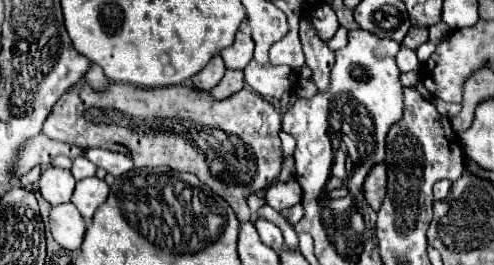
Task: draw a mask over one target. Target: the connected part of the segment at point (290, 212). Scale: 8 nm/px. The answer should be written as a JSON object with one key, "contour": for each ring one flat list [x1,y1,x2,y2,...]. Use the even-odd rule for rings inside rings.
{"contour":[[295,204,295,206,291,206,291,208,285,208,285,210,281,210,281,216,285,216,285,220,287,220,289,224,297,224,299,218,303,216,303,206,301,206,301,204]]}

